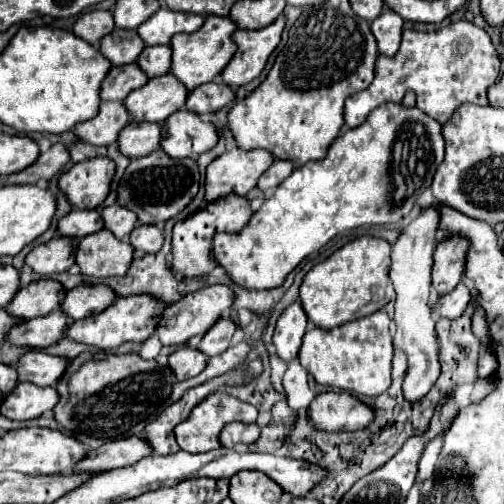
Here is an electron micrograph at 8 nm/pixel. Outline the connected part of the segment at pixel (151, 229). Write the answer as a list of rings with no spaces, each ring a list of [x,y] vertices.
[[[137,226],[129,234],[129,242],[135,250],[153,254],[153,252],[161,250],[161,246],[163,246],[163,232],[159,226]]]

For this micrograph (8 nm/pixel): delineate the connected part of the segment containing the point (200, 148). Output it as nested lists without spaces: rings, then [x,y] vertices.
[[[177,110],[161,126],[161,150],[171,158],[203,154],[217,144],[215,126],[189,110]]]

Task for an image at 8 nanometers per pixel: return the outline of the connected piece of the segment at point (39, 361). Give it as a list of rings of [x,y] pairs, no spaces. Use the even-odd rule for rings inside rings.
[[[29,350],[19,358],[17,378],[19,382],[31,382],[37,386],[55,386],[67,364],[65,358],[51,356],[43,350]]]

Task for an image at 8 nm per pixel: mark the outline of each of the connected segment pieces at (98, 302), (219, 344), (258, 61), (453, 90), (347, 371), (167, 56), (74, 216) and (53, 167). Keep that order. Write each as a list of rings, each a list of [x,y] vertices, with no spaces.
[[[81,284],[69,290],[61,302],[61,312],[71,320],[87,318],[89,314],[101,312],[109,302],[113,302],[113,290],[103,284]]]
[[[229,316],[219,318],[219,320],[205,332],[205,336],[201,338],[201,342],[197,344],[197,350],[203,352],[207,358],[225,352],[225,350],[229,348],[229,344],[231,344],[231,338],[233,338],[235,330],[237,330],[237,326],[235,326],[235,322],[233,322]]]
[[[277,18],[277,22],[273,22],[273,26],[267,26],[265,30],[235,30],[231,38],[237,46],[237,52],[221,72],[221,80],[227,86],[235,88],[257,78],[265,68],[269,54],[279,44],[283,26],[285,20]]]
[[[467,20],[453,22],[435,32],[403,30],[399,52],[393,58],[377,58],[375,80],[371,86],[345,100],[345,126],[357,128],[377,106],[385,102],[401,104],[409,90],[415,92],[419,110],[445,124],[461,104],[489,104],[487,88],[495,84],[499,66],[501,60],[487,32]]]
[[[377,310],[369,316],[357,318],[331,330],[309,328],[299,350],[299,362],[317,382],[327,380],[319,382],[323,386],[349,390],[357,396],[379,396],[391,384],[391,340],[391,320],[385,310]]]
[[[145,46],[137,58],[137,66],[149,76],[163,76],[171,66],[171,48],[169,46]]]
[[[71,210],[57,222],[57,234],[81,240],[87,234],[103,230],[97,210]]]
[[[55,144],[47,152],[39,154],[39,158],[29,168],[15,172],[15,174],[9,174],[5,184],[19,186],[19,184],[47,182],[51,176],[61,172],[67,162],[69,162],[69,150],[63,144]]]

